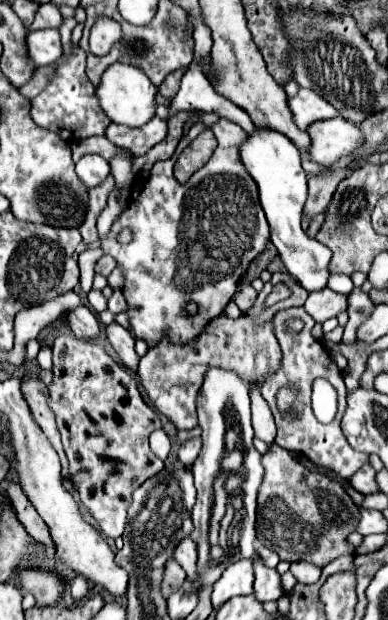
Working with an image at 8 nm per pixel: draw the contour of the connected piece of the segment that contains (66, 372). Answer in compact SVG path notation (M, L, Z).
M69 332L59 334L53 340L53 382L49 384L49 408L55 414L63 450L69 460L69 476L79 490L83 506L99 522L105 536L119 538L127 522L131 494L163 468L163 462L149 448L149 434L161 428L161 420L145 404L139 392L137 374L117 364L97 342L77 338Z

